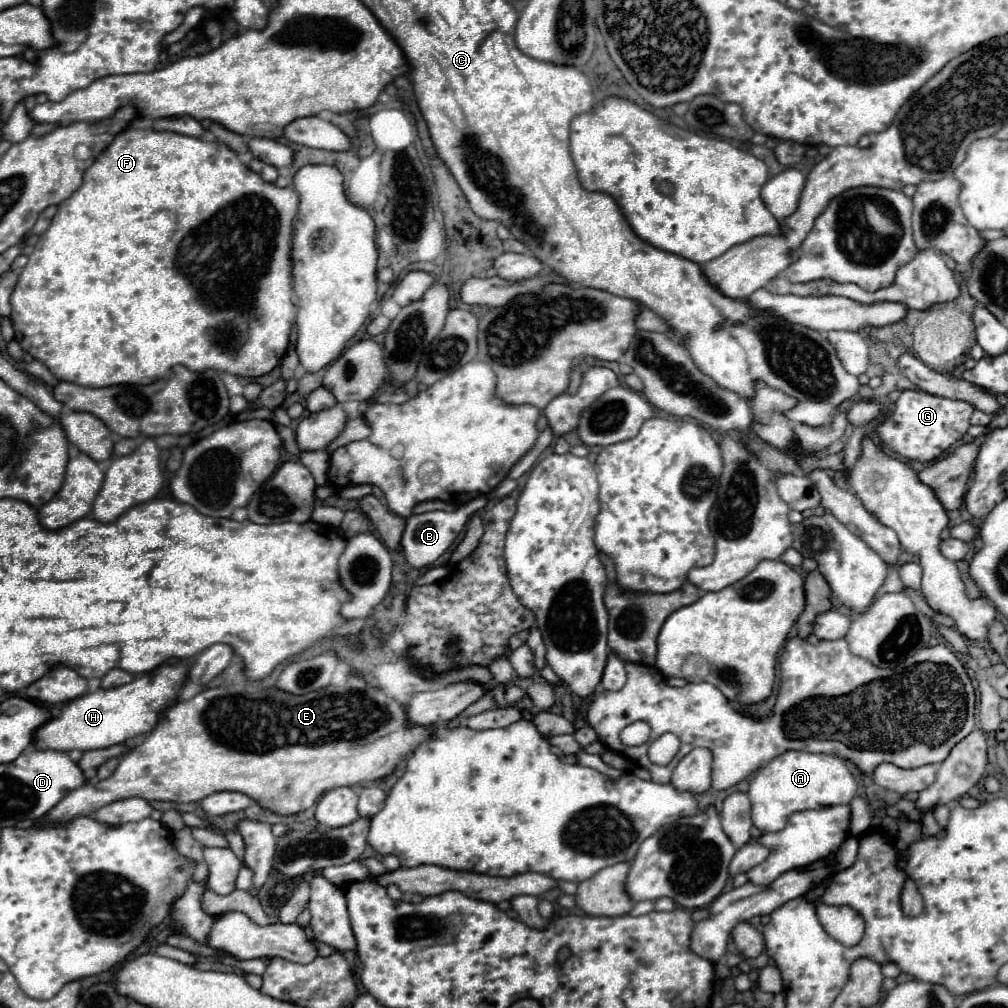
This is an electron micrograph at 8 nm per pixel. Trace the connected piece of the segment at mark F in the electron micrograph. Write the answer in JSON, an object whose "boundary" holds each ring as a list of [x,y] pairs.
{"boundary":[[[128,128],[120,132],[86,170],[84,184],[58,206],[50,228],[40,236],[32,254],[28,256],[28,264],[20,272],[18,284],[10,298],[10,318],[14,324],[16,340],[30,356],[46,364],[58,380],[80,382],[80,386],[102,388],[114,384],[152,384],[164,378],[164,374],[176,364],[198,372],[212,368],[244,378],[264,376],[280,364],[288,348],[288,336],[296,316],[292,302],[292,258],[288,252],[292,244],[298,204],[300,196],[296,190],[292,190],[292,186],[278,188],[276,184],[266,182],[260,174],[242,164],[236,152],[228,150],[228,146],[222,142],[206,142],[176,132],[156,132],[152,128]]]}

